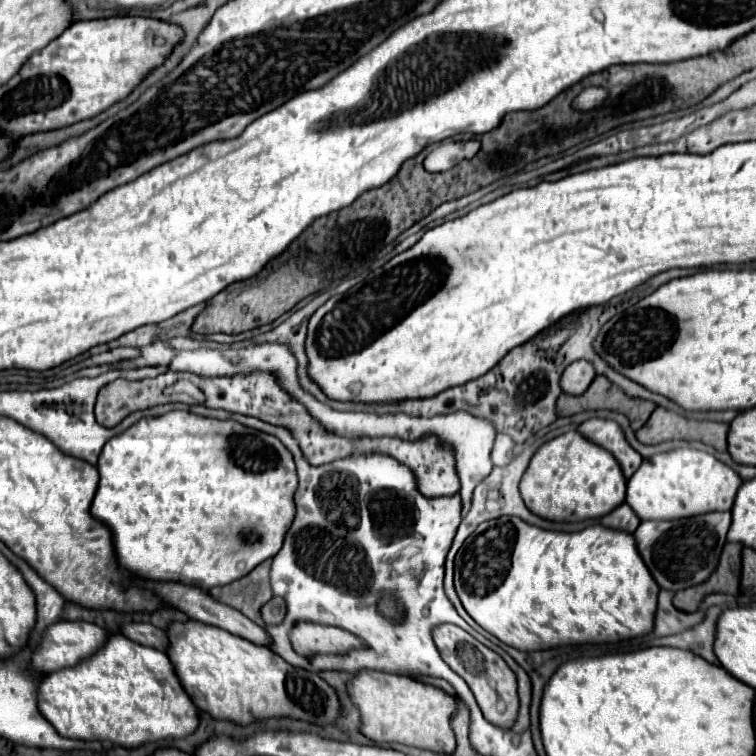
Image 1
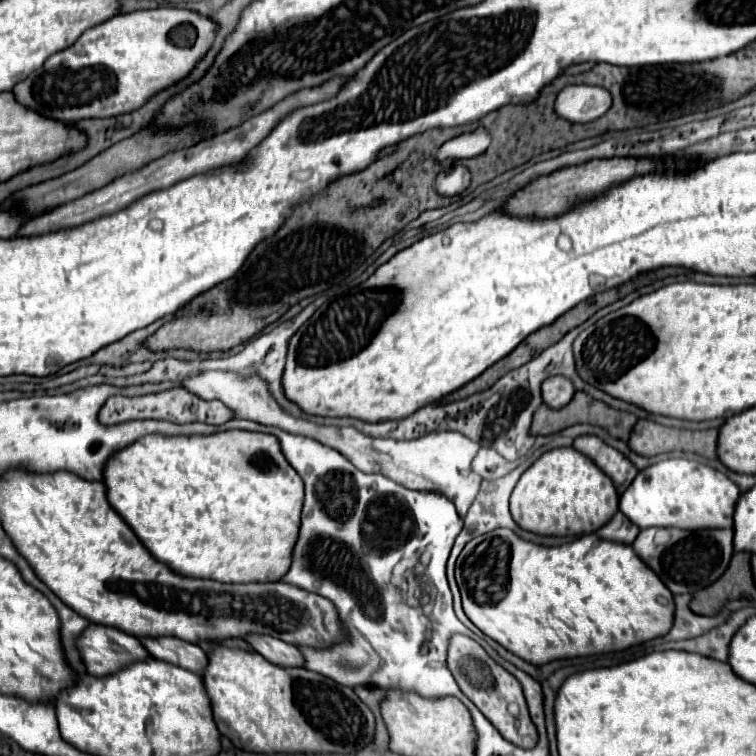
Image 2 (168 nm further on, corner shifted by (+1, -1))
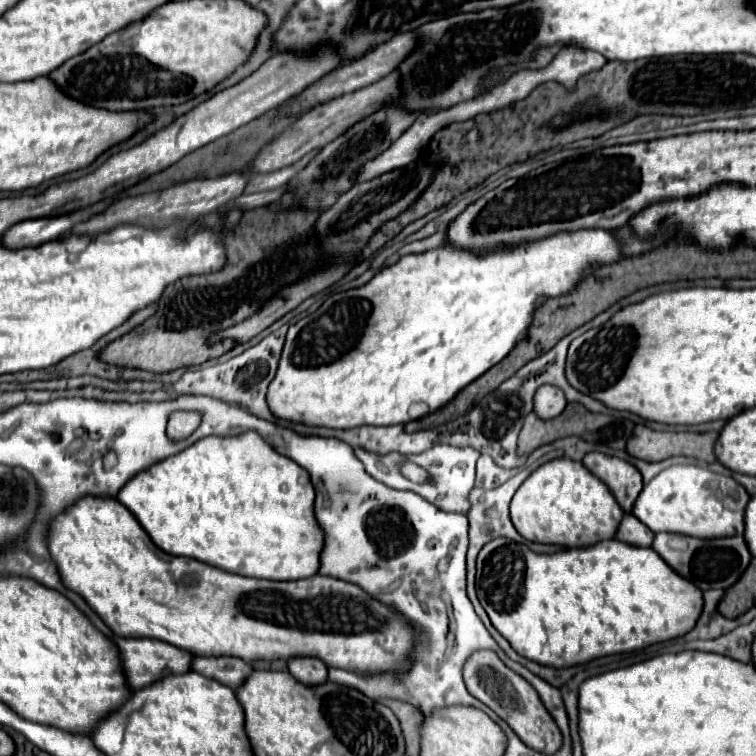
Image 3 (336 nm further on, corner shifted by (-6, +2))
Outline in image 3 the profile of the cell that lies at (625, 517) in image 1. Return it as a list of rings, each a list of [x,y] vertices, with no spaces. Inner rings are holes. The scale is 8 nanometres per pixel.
[[[624,515],[620,529],[616,533],[616,539],[636,545],[636,547],[650,547],[654,541],[654,533],[634,515]]]

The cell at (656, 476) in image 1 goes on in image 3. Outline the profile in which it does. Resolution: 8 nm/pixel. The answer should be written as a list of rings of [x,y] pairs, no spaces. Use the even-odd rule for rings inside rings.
[[[672,465],[654,477],[640,493],[632,515],[654,533],[680,533],[700,539],[732,537],[744,533],[744,509],[750,495],[732,477],[712,473],[698,465]]]

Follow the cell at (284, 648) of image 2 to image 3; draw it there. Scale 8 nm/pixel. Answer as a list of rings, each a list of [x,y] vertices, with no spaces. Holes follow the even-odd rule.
[[[296,657],[292,661],[288,661],[290,673],[296,681],[306,683],[308,687],[314,685],[324,685],[328,681],[328,667],[314,657]]]

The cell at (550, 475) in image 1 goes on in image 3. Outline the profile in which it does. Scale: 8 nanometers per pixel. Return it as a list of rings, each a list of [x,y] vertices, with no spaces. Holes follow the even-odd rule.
[[[554,459],[538,467],[516,491],[510,503],[510,519],[516,531],[532,543],[548,543],[560,547],[588,547],[612,539],[624,511],[594,475],[580,461]]]

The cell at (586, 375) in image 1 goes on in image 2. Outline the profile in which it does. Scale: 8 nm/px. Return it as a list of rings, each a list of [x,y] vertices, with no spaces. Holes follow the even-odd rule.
[[[551,376],[543,382],[541,386],[543,390],[543,400],[545,404],[553,406],[553,408],[561,408],[567,406],[567,402],[573,398],[573,394],[577,392],[573,382],[565,376]]]

